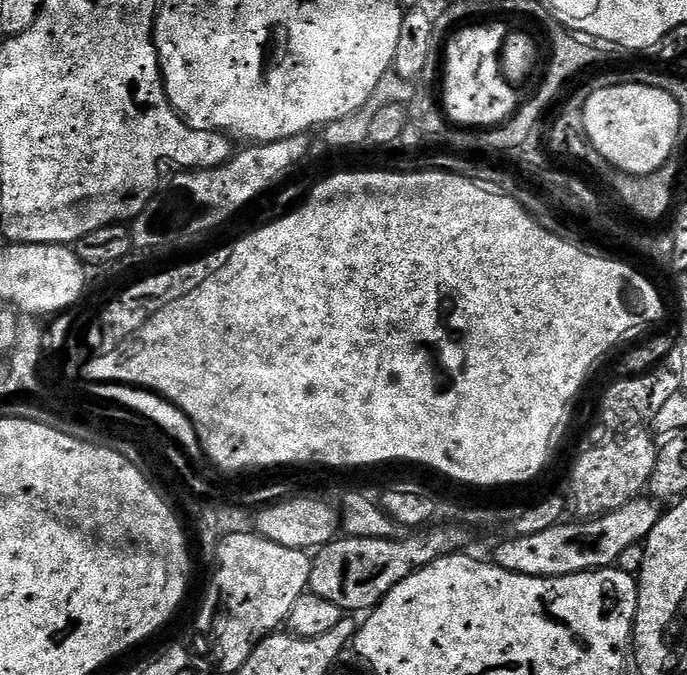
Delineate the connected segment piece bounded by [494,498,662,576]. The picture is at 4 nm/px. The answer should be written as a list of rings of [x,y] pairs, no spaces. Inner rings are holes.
[[[637,498],[626,506],[619,508],[617,512],[608,512],[604,516],[593,516],[590,520],[580,520],[567,524],[561,522],[541,533],[532,533],[529,536],[513,535],[513,540],[504,540],[496,548],[494,562],[502,570],[517,572],[523,576],[569,576],[575,572],[593,572],[596,568],[610,568],[616,563],[616,559],[626,550],[626,546],[634,546],[647,540],[650,530],[662,515],[662,508],[657,501],[651,498]]]

